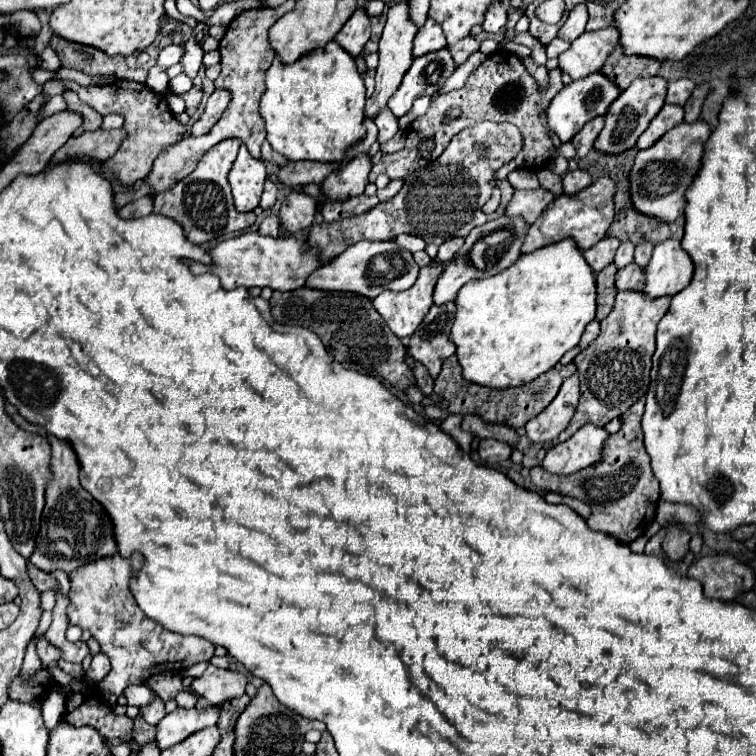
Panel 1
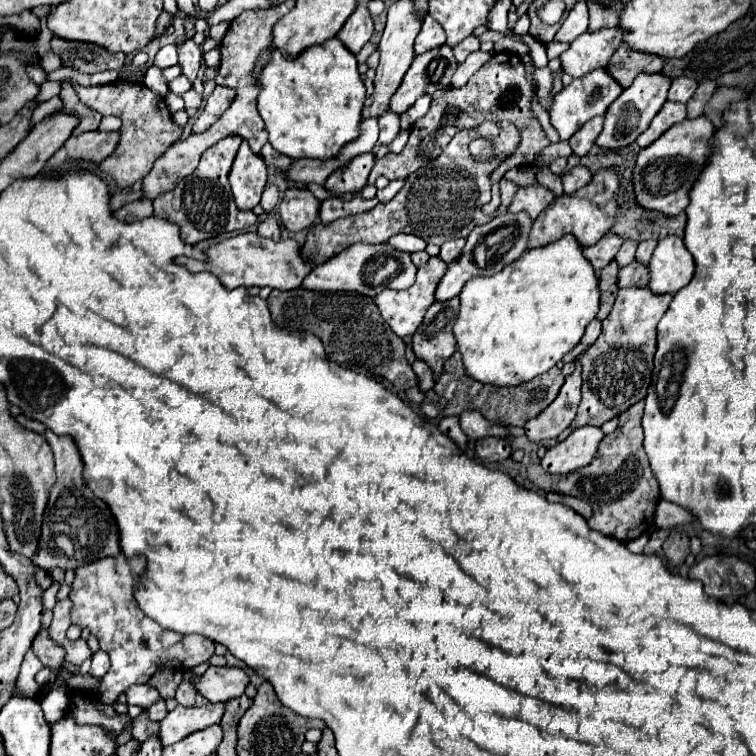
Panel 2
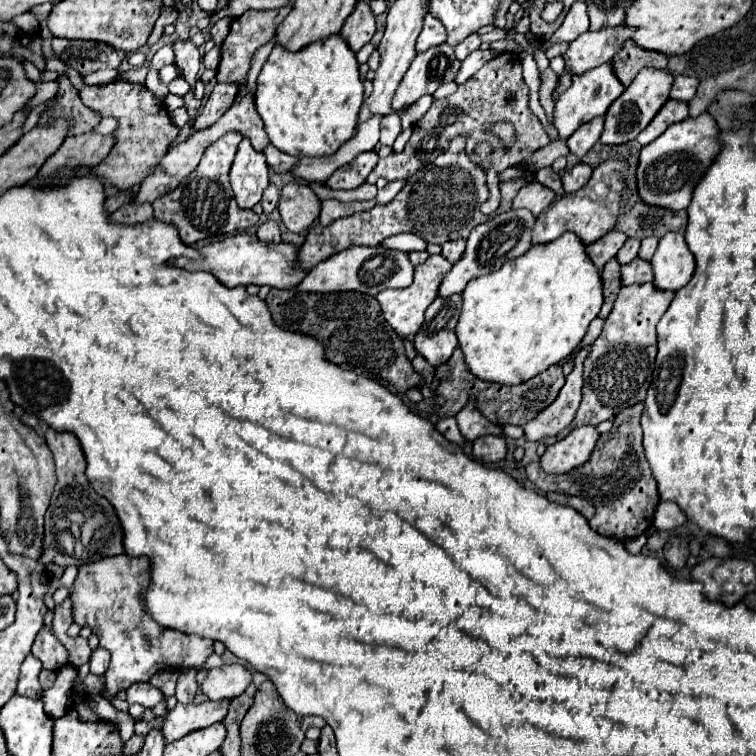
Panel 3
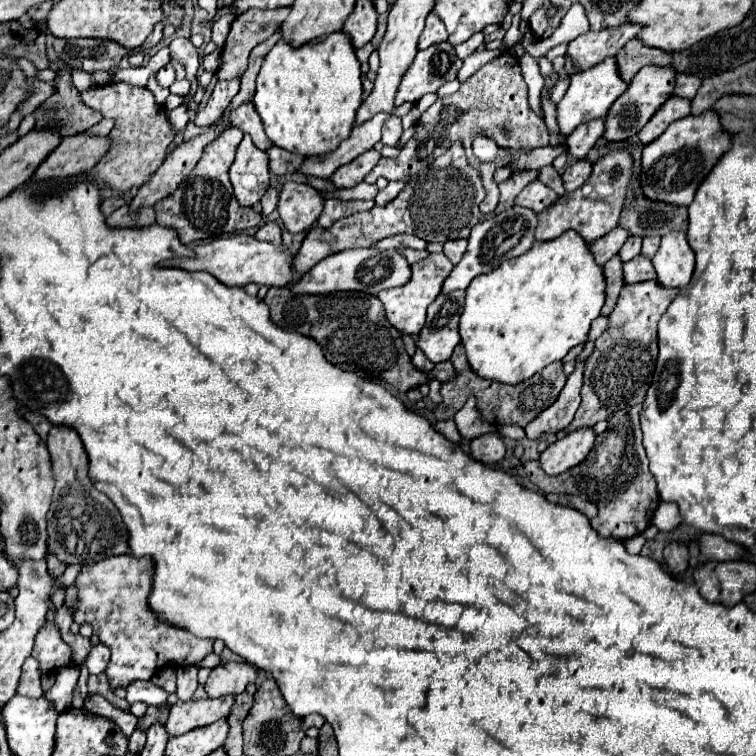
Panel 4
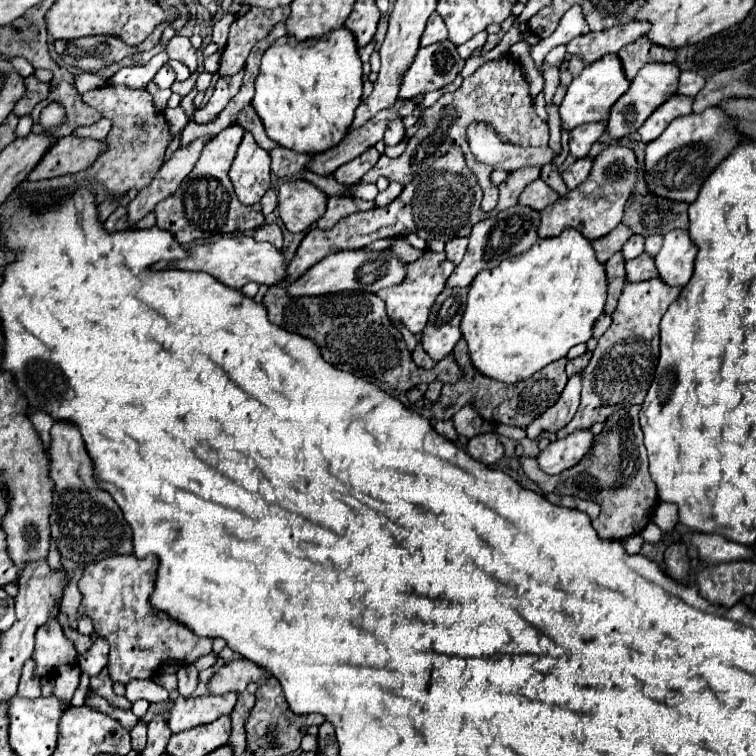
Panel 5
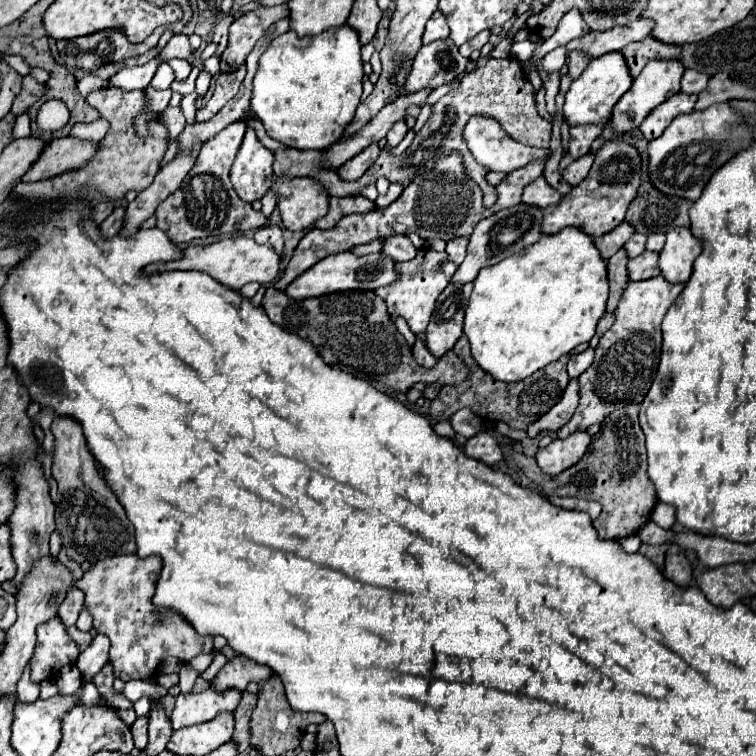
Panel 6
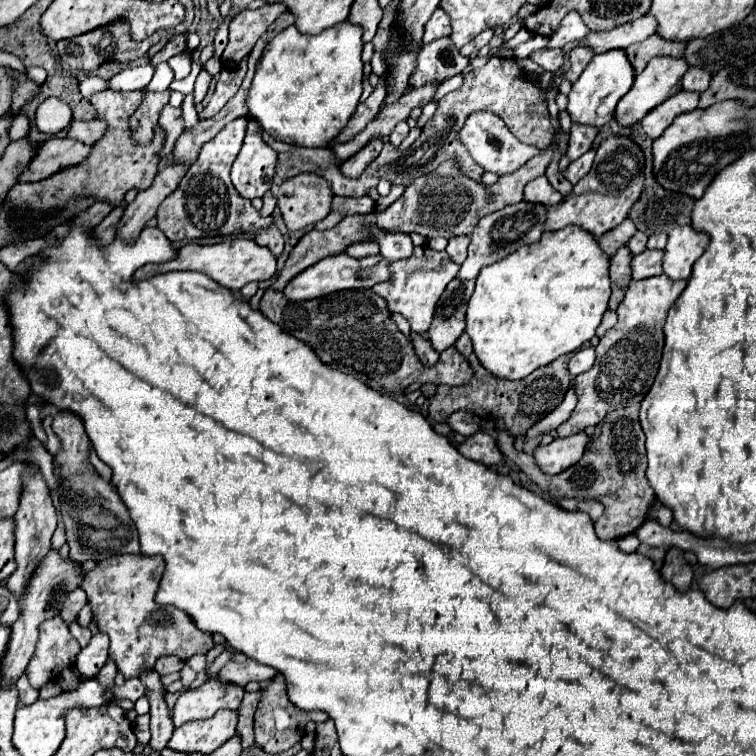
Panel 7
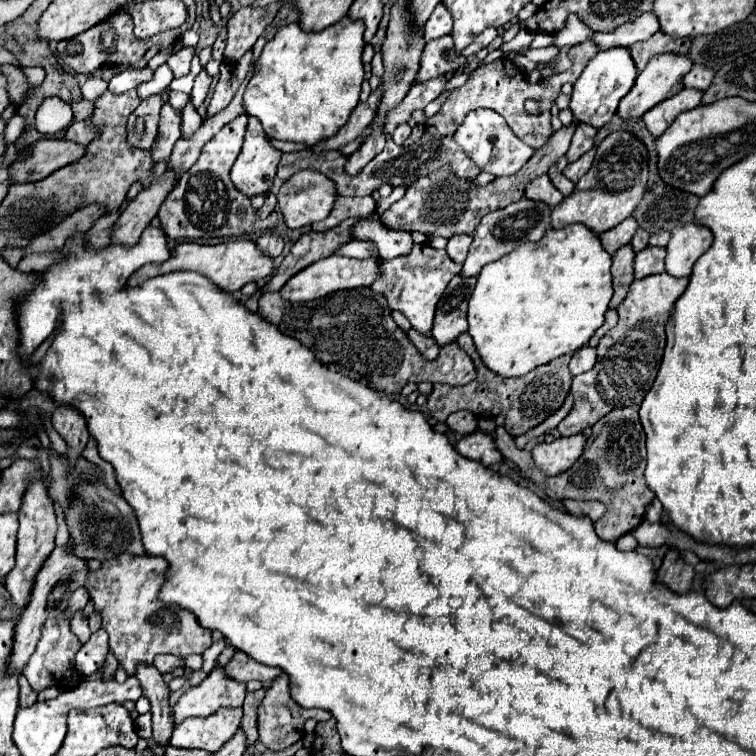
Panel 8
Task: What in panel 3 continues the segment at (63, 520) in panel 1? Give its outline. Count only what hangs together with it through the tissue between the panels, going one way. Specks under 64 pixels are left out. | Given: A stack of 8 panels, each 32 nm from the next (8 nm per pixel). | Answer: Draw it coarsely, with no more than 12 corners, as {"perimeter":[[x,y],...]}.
{"perimeter":[[50,428],[58,482],[44,566],[122,554],[114,508],[90,490],[76,436]]}

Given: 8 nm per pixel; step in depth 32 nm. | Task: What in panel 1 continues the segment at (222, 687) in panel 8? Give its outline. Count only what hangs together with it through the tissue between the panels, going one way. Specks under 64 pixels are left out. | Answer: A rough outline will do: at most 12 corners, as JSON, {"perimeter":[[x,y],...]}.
{"perimeter":[[178,708],[156,726],[166,750],[216,726],[218,708]]}

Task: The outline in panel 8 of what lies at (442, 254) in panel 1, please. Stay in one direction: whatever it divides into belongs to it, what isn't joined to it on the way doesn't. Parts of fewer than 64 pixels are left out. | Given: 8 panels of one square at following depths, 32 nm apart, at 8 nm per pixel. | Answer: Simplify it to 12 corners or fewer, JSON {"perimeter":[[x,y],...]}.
{"perimeter":[[452,236],[448,256],[462,264],[466,260],[472,236]]}

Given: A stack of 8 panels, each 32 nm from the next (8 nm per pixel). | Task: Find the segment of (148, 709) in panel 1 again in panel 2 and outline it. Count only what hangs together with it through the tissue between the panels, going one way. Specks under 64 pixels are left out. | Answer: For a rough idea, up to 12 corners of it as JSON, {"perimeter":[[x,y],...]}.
{"perimeter":[[158,700],[146,714],[152,722],[160,722],[168,714],[166,701]]}

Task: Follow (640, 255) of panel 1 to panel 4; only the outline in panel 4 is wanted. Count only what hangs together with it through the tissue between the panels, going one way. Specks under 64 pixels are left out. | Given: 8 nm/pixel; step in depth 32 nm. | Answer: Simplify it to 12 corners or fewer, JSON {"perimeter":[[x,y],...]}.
{"perimeter":[[658,236],[642,240],[642,254],[652,258],[660,246]]}

